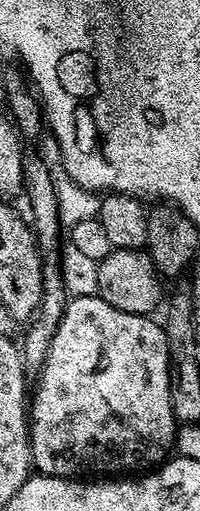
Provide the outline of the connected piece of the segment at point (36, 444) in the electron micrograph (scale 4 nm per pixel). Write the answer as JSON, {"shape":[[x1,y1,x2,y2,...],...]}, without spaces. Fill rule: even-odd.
{"shape":[[100,295,72,296,64,306,64,313,58,322,54,342,40,368,36,393,30,396,30,443,32,446,32,466,42,476,66,476,69,478,92,478,97,474,140,474,157,467,169,455,178,431,178,421,172,409,172,373,168,358,168,335,159,323,152,321,151,315,130,314,110,306]]}

